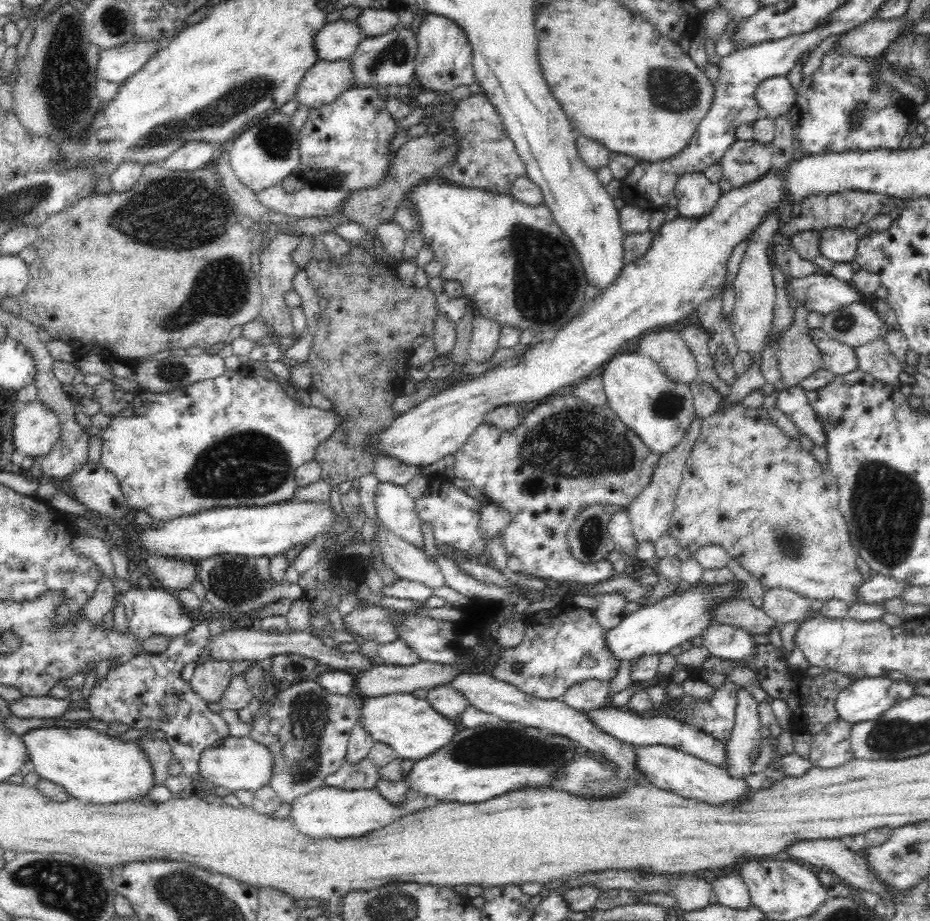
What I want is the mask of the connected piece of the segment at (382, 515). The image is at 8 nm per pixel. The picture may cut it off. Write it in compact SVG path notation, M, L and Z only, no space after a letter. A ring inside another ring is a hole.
M378 482L376 492L374 492L374 506L377 518L388 530L415 547L424 548L422 533L420 533L420 517L416 514L414 499L408 495L404 486L391 482Z

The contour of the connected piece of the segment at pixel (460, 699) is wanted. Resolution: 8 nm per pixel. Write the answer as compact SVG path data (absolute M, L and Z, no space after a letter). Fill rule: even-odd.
M444 685L429 689L426 700L439 715L453 721L456 721L469 705L468 699L460 694L460 691Z

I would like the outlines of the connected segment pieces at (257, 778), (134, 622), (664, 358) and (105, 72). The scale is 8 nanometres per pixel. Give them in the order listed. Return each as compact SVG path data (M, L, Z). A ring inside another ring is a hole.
M226 736L224 740L204 748L198 758L197 775L230 794L236 790L254 792L269 785L272 777L272 755L268 747L256 742L251 736Z
M132 587L123 594L121 602L125 608L129 631L134 632L140 642L154 635L167 636L170 639L182 636L192 628L192 622L195 621L195 615L186 611L170 593L152 587L148 590Z
M679 332L645 334L640 340L640 353L654 360L674 381L690 385L698 379L698 362Z
M132 38L108 50L101 50L96 74L99 79L120 85L128 76L138 72L158 50L156 41Z

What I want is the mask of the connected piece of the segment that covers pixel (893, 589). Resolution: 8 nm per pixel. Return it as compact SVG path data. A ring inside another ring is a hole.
M875 573L871 580L862 582L861 586L854 591L852 603L881 605L890 598L900 597L906 588L909 588L908 584L897 582L891 576Z

